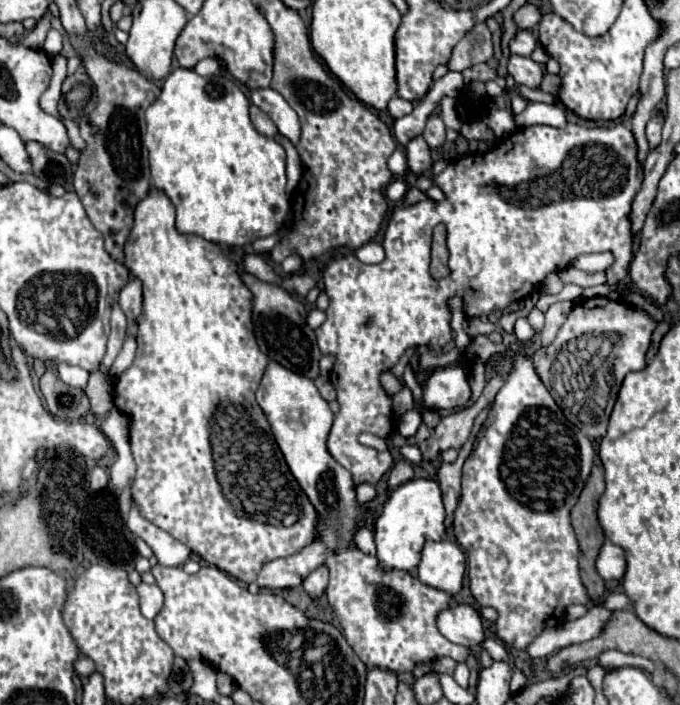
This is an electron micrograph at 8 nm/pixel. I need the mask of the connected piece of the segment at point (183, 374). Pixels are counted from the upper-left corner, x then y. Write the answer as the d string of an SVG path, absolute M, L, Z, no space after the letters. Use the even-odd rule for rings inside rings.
M152 188L150 196L144 198L138 206L136 206L136 216L134 216L134 228L128 236L128 244L124 248L124 266L142 280L144 284L144 308L142 314L138 318L138 350L136 350L136 358L132 362L132 366L128 370L124 370L116 382L114 382L114 404L116 408L128 416L130 420L130 448L132 448L132 456L136 460L136 478L132 482L132 502L138 506L140 514L150 520L152 524L160 526L162 530L166 530L168 534L172 534L178 542L186 544L194 554L198 554L200 558L204 558L208 564L218 566L220 570L224 570L226 574L250 584L256 582L262 566L270 560L282 558L282 556L290 556L296 554L300 548L304 548L304 544L310 544L312 536L314 536L314 524L316 524L316 512L312 508L312 504L308 502L306 494L302 492L302 488L298 486L298 482L294 480L294 476L290 474L282 452L278 450L272 434L270 434L270 426L264 412L260 410L260 406L254 402L254 392L262 380L262 374L266 370L268 358L260 352L254 332L252 332L252 320L250 320L250 306L252 306L252 292L244 286L244 282L240 280L240 274L236 270L236 264L228 260L228 256L220 250L218 244L208 242L200 236L192 236L192 234L180 234L175 226L175 208L172 202L164 196L164 192ZM214 478L220 484L220 492L214 492Z

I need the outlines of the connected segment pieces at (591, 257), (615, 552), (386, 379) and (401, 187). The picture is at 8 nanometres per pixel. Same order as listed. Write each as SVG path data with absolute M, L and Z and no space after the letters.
M602 252L602 254L582 254L574 260L572 266L580 268L588 274L594 274L598 270L606 270L612 264L614 264L614 254L612 252Z
M610 540L604 542L598 560L596 560L596 570L604 580L620 580L624 576L626 560L624 560L624 550Z
M384 372L384 374L380 374L380 384L382 384L382 388L392 396L392 394L396 394L398 390L400 390L400 382L390 374L390 372Z
M392 180L392 182L390 182L390 186L386 188L386 196L388 196L390 200L398 202L398 200L402 200L402 198L404 198L406 190L408 190L408 186L404 184L404 180Z

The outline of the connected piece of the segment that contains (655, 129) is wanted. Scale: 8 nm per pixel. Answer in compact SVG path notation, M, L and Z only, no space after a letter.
M654 114L654 116L648 120L648 124L646 124L646 136L648 136L650 148L656 148L656 146L660 144L662 124L664 124L664 116L660 116L660 114Z

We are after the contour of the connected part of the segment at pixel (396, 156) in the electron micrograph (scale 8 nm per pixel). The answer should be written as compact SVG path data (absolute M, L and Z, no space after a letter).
M394 150L394 154L388 160L388 168L396 174L402 176L406 172L406 154L402 150Z

